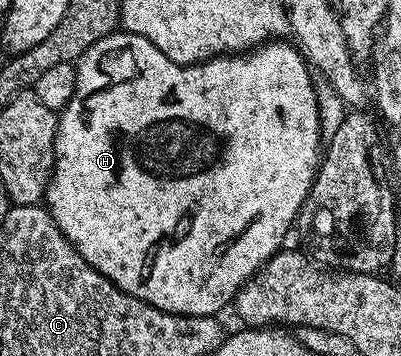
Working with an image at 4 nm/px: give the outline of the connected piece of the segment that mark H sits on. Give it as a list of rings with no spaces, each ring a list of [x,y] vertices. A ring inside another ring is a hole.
[[[113,32],[107,34],[103,42],[96,42],[91,46],[75,63],[76,87],[74,88],[74,96],[70,96],[70,100],[65,104],[56,124],[56,162],[52,166],[52,180],[48,183],[46,209],[55,218],[58,228],[66,236],[66,240],[70,240],[70,244],[74,244],[74,248],[80,251],[80,254],[86,260],[86,264],[90,264],[99,274],[106,276],[119,290],[126,290],[130,296],[143,298],[145,302],[152,306],[158,306],[171,314],[210,318],[219,315],[221,313],[219,310],[223,306],[231,307],[236,293],[285,245],[284,237],[287,236],[288,229],[295,224],[296,218],[298,222],[304,208],[304,201],[308,199],[308,193],[312,191],[312,181],[316,178],[316,167],[320,165],[322,157],[322,135],[320,132],[320,105],[316,99],[318,86],[317,83],[312,83],[313,71],[310,69],[305,55],[291,41],[289,41],[290,43],[280,41],[284,40],[269,40],[247,52],[221,54],[209,58],[207,62],[193,62],[187,66],[179,66],[174,60],[170,60],[170,56],[163,54],[161,50],[153,50],[150,40],[146,40],[137,34]]]

